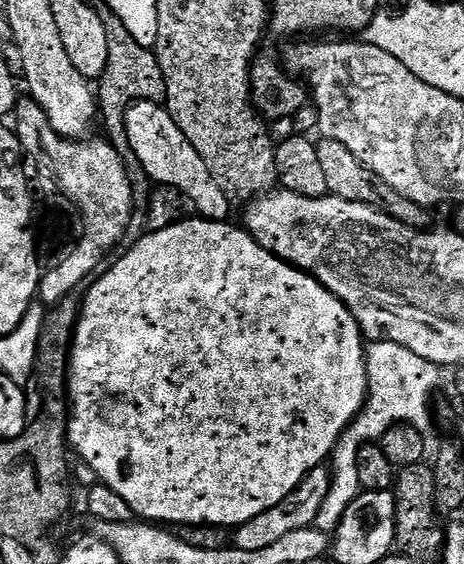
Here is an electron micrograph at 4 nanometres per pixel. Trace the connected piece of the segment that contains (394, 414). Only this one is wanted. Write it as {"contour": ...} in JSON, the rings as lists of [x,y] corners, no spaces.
{"contour":[[[373,342],[367,348],[368,356],[368,399],[364,403],[364,408],[360,410],[356,420],[344,431],[336,448],[330,456],[330,470],[333,480],[340,479],[356,479],[356,454],[364,443],[379,441],[386,433],[386,429],[390,429],[395,423],[409,423],[411,427],[417,427],[418,430],[427,432],[428,426],[434,423],[434,415],[430,408],[433,406],[432,394],[436,391],[436,386],[440,383],[441,368],[436,364],[426,361],[426,357],[418,357],[418,353],[410,353],[410,349],[406,349],[397,343],[381,343]]]}

